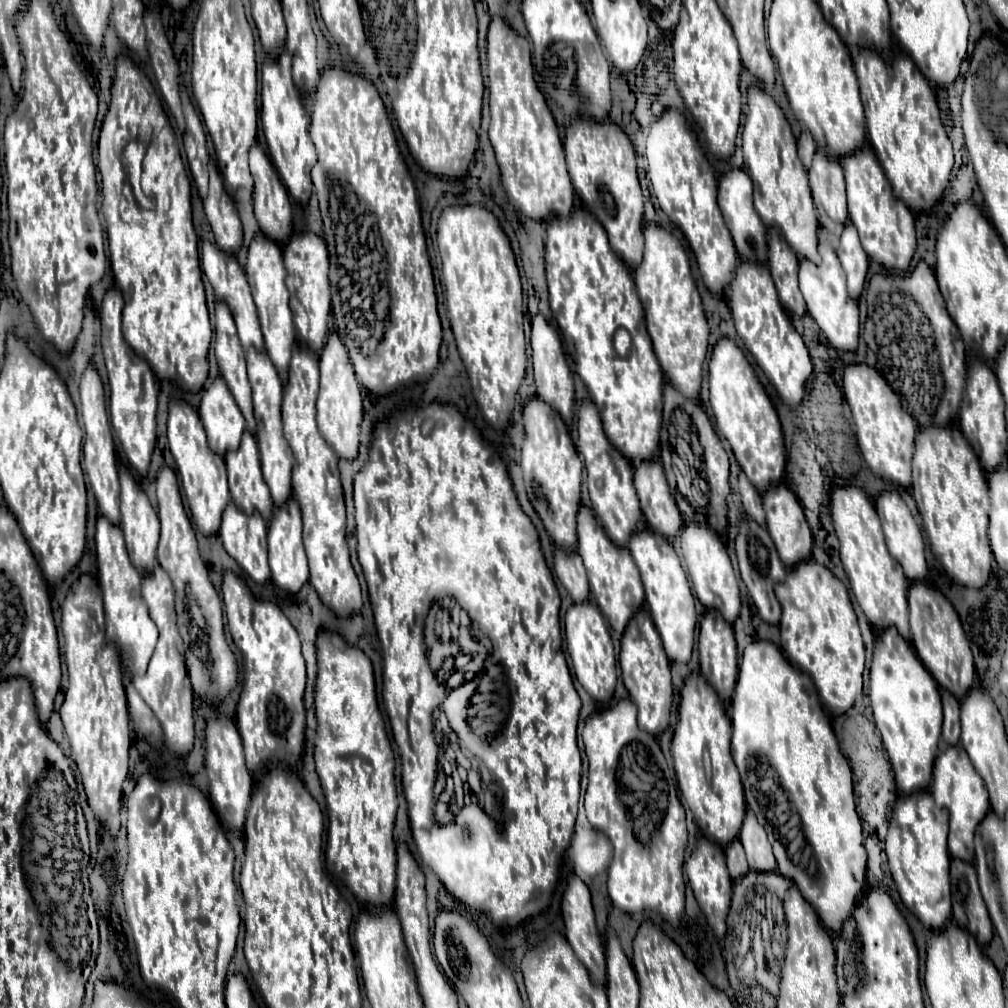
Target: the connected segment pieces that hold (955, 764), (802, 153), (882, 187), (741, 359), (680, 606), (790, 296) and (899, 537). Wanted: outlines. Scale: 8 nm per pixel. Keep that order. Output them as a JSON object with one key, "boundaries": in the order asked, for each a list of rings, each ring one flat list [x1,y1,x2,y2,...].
{"boundaries":[[[947,747,945,753,939,753,935,759,935,771,933,771,933,799,937,807,945,809,949,813,949,837,947,837,947,849,949,855,967,863,973,863,973,837,977,825,985,819,989,813,989,797,987,789,983,787,983,779,975,775,975,769,971,767,971,761,967,759,967,753,957,747]],[[803,131,803,133,801,133,801,137,799,137,799,141,797,141,797,149,799,149,799,159,803,161,805,169,809,169,809,167,811,167,813,153,817,151,815,141,813,141,813,137,811,137,809,131]],[[869,145,855,151,855,155,843,159,843,169,847,181,849,217,857,227,865,253,871,261,883,265,885,269,905,271,915,253,915,219,909,207,903,201,893,199,883,169,879,167,879,161,875,159,875,153]],[[719,339,713,347,709,361,709,401,717,429,729,441,739,467,755,489,763,491,781,483,785,471,785,443,779,417,743,351,731,339]],[[643,529,629,543,631,557,639,569,641,583,645,589,645,605,651,613,653,625,663,641,665,653,671,661,687,663,691,659,693,641,695,641,695,599,687,581,687,573,683,571,677,553,673,551,667,539,659,539,651,529]],[[769,231,769,271,775,281,781,305,793,315,803,317,807,313,805,299,797,283,799,259,783,239,775,239,775,231]],[[883,493,883,495,875,501,875,509,877,509,877,515,881,517,881,527,883,527,883,533,885,533,885,543,887,543,887,549,889,549,891,557,903,567,905,577,907,577,911,583,923,581,923,579,927,577,925,543,923,543,923,535,921,535,915,519,913,519,909,507,905,505,905,501,903,501,899,495]]]}

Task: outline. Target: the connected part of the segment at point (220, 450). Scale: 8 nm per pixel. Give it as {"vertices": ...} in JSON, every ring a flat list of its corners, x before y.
{"vertices":[[217,377,203,393,199,417,205,427,211,451,215,451,217,455,225,455,229,449,239,447,245,419,233,395,227,391,223,377]]}

